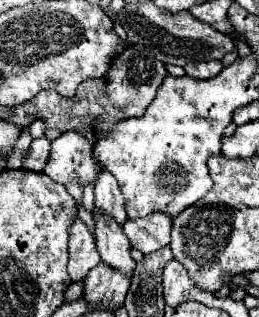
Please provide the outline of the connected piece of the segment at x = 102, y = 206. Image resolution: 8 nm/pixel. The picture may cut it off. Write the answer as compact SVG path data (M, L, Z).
M100 171L100 177L94 187L94 195L96 195L94 205L100 213L112 217L120 225L128 219L126 209L124 209L124 197L118 189L116 179L108 171Z

